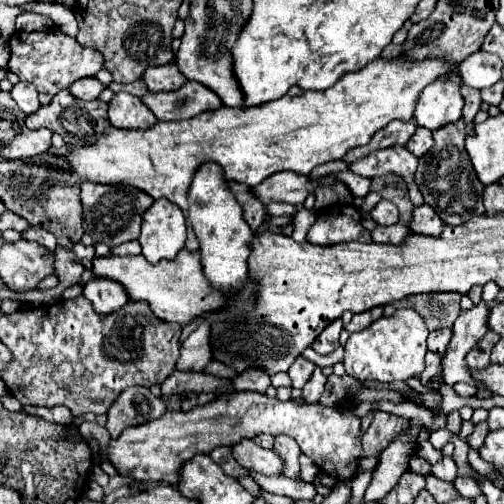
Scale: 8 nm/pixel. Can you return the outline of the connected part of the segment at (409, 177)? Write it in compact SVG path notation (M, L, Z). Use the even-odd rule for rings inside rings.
M390 146L382 150L374 150L368 156L352 162L350 170L364 176L364 178L376 178L376 176L386 176L386 174L398 174L406 180L410 200L414 206L424 204L424 196L414 186L414 170L418 166L418 158L406 148L406 146Z

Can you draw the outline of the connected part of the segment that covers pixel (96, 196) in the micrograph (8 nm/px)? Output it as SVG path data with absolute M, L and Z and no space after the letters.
M84 180L82 188L82 208L84 208L84 230L92 236L92 240L104 242L110 248L134 240L140 236L142 214L154 204L154 198L142 190L134 190L134 186L126 184L96 184Z

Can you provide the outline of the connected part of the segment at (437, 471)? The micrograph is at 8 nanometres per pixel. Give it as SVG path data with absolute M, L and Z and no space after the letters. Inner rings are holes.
M444 456L438 464L432 466L432 474L438 476L440 480L454 482L454 478L458 476L458 466L456 466L456 462L454 462L452 456Z

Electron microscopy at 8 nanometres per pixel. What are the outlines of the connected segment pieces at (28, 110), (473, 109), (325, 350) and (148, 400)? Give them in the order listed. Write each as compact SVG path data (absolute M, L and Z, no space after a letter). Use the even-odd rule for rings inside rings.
M18 82L18 84L10 90L10 96L16 100L16 104L20 106L20 110L22 110L24 114L32 114L34 110L40 108L36 86L30 84L30 82Z
M462 86L462 96L464 96L464 100L466 100L466 104L464 104L464 112L462 112L462 118L466 120L466 122L472 122L474 120L474 116L476 116L476 112L480 110L480 104L482 104L482 98L480 98L480 90L474 90L474 88L470 88L470 86Z
M338 318L338 320L334 320L334 322L314 340L312 348L314 348L318 354L330 354L330 352L334 352L334 350L340 346L340 342L338 342L340 330L342 330L342 320Z
M142 386L126 388L118 396L114 406L110 406L108 410L106 430L110 432L112 440L116 440L124 428L156 420L164 412L166 412L164 400L160 396L154 396L148 388Z

